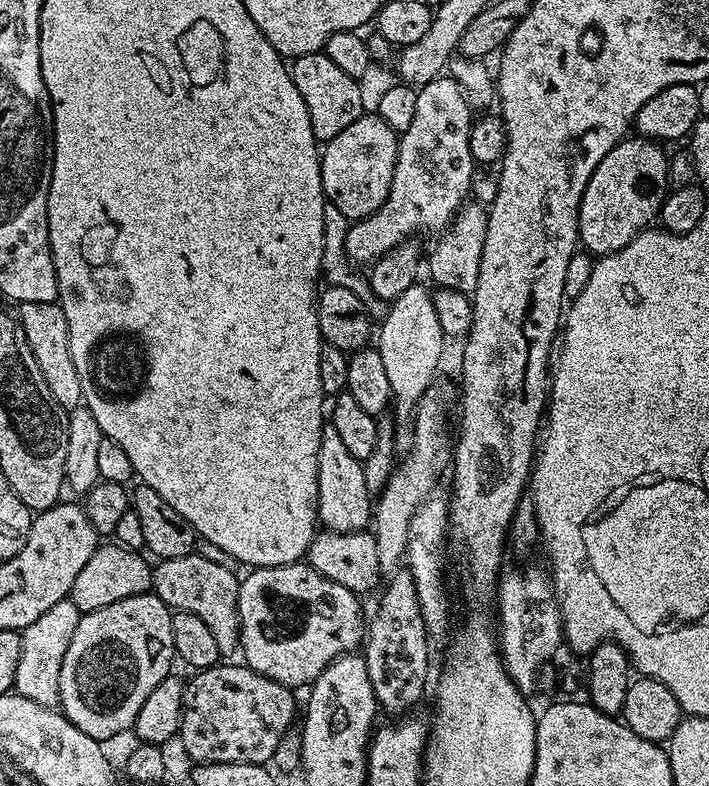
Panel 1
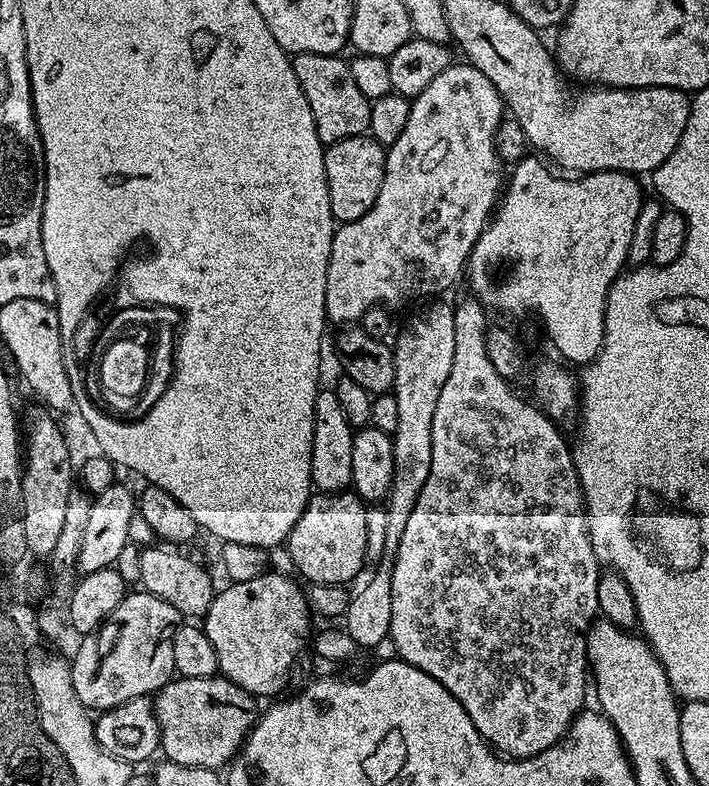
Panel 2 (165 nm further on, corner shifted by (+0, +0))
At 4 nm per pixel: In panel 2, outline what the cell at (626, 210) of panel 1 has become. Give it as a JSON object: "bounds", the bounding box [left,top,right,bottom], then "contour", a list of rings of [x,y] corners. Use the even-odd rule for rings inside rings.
{"bounds":[466,159,640,366],"contour":[[[543,159],[540,160],[522,161],[513,170],[512,177],[509,180],[507,177],[502,199],[499,201],[494,215],[489,219],[483,234],[472,248],[472,253],[468,256],[466,280],[468,276],[468,284],[472,287],[471,295],[479,300],[485,309],[491,310],[493,313],[496,311],[505,312],[508,316],[524,316],[527,312],[540,312],[540,320],[544,323],[544,328],[548,331],[553,346],[565,356],[563,359],[569,365],[583,366],[592,363],[593,358],[600,353],[600,347],[604,341],[604,315],[606,314],[608,291],[617,276],[625,271],[624,263],[628,260],[628,251],[631,250],[632,239],[636,236],[636,223],[640,220],[640,184],[636,181],[639,179],[631,172],[589,172],[577,175],[575,178],[568,178],[572,180],[559,180],[558,177],[548,173],[549,165]]]}

